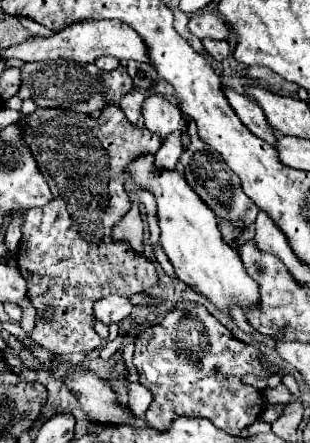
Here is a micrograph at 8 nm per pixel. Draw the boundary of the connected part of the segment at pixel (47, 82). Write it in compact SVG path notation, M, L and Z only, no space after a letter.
M46 61L46 63L24 63L22 65L22 87L18 91L20 99L34 99L38 107L60 107L70 111L80 111L92 115L94 111L102 111L108 101L120 107L120 101L126 93L134 89L132 77L126 67L118 67L114 71L98 69L94 63L78 65L78 61Z

